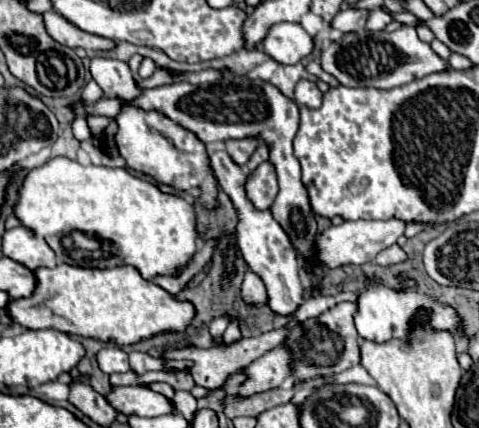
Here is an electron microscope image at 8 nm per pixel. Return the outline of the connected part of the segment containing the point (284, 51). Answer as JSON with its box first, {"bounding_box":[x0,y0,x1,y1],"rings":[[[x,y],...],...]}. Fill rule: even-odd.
{"bounding_box":[260,22,314,64],"rings":[[[280,22],[270,26],[266,38],[260,42],[260,48],[278,64],[296,64],[312,52],[314,42],[300,24]]]}

